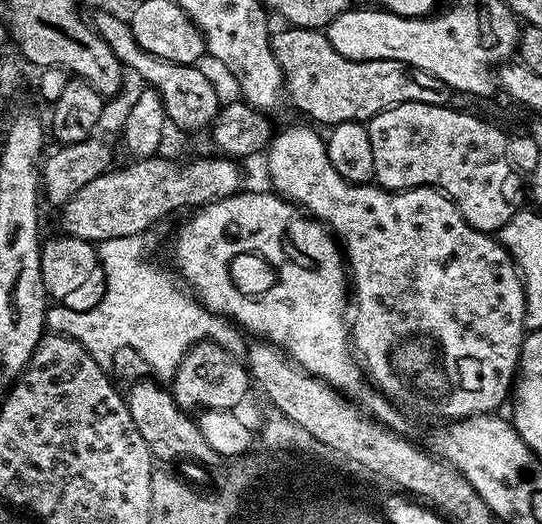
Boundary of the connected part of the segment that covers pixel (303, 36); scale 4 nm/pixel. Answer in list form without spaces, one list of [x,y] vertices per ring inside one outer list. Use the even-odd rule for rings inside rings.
[[[310,27],[283,28],[285,31],[272,35],[272,52],[284,74],[283,90],[286,99],[293,103],[304,115],[309,115],[311,122],[316,125],[325,123],[325,128],[337,127],[340,123],[355,123],[373,119],[387,107],[399,103],[438,103],[449,102],[450,88],[430,71],[423,71],[417,67],[406,65],[402,61],[350,61],[330,45],[327,34],[323,30]]]

